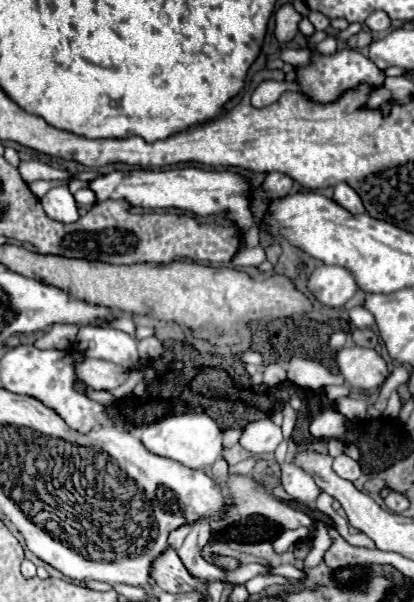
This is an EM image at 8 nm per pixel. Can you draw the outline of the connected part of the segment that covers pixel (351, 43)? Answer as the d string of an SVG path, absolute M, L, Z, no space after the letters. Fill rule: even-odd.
M360 31L360 33L356 33L356 35L352 35L352 37L348 39L348 47L350 47L350 49L356 49L356 51L368 47L370 43L372 43L372 37L370 37L368 31Z

